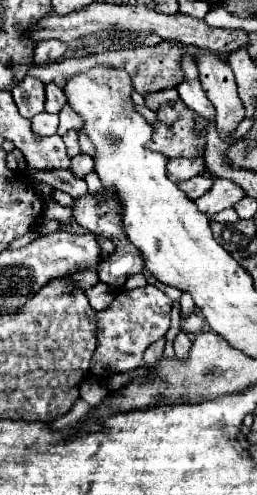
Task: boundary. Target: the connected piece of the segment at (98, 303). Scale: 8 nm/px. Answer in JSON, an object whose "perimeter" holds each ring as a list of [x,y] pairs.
{"perimeter":[[[98,283],[98,285],[94,285],[94,287],[90,287],[88,291],[86,291],[86,297],[88,297],[88,301],[90,301],[90,305],[92,305],[92,309],[106,309],[108,305],[110,305],[110,301],[112,301],[112,297],[114,297],[114,293],[110,291],[110,287],[108,285],[104,285],[104,283]]]}

